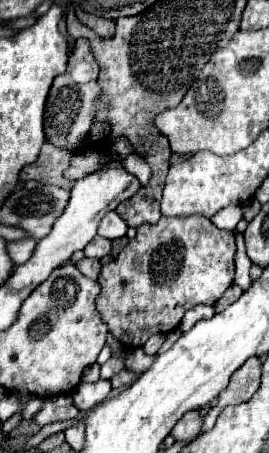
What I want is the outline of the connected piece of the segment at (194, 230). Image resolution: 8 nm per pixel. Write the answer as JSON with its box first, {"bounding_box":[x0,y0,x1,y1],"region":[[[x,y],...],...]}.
{"bounding_box":[96,216,234,348],"region":[[[162,216],[158,224],[142,224],[138,226],[138,234],[130,244],[114,258],[110,264],[106,264],[100,272],[100,286],[102,292],[96,298],[98,312],[102,316],[102,322],[108,326],[112,336],[126,348],[142,348],[144,342],[152,334],[166,334],[178,328],[182,316],[186,310],[208,304],[214,306],[214,302],[226,292],[226,288],[234,280],[234,232],[216,228],[208,218],[174,218],[174,216]]]}

